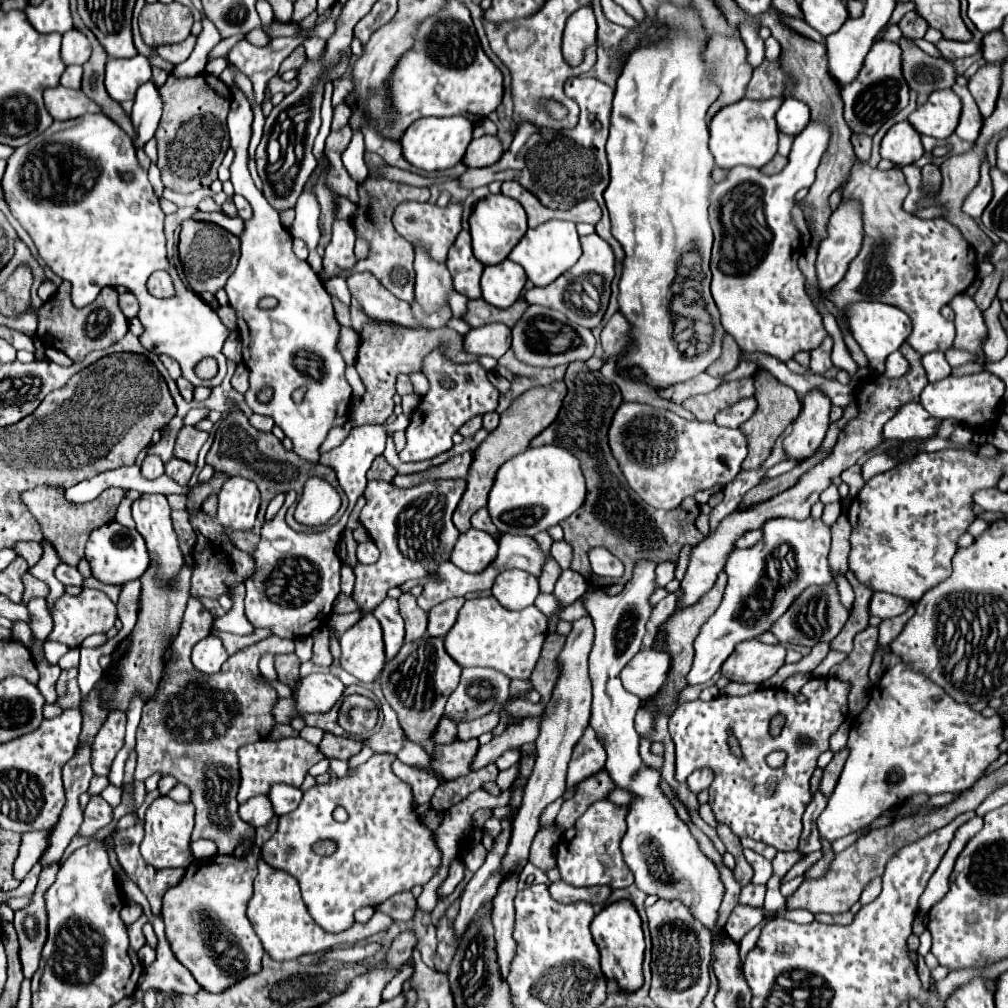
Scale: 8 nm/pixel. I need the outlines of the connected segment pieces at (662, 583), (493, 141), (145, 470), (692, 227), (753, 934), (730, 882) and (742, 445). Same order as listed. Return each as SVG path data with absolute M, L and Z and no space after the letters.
M660 563L656 575L658 587L666 587L670 581L674 581L674 571L676 571L676 563Z
M484 135L480 139L474 139L468 145L468 151L464 155L466 167L488 167L494 165L502 157L502 141L498 135Z
M148 455L146 459L144 459L144 463L142 463L142 475L146 477L146 479L156 479L156 477L160 477L164 473L164 463L162 463L162 459L158 457L158 455Z
M660 3L656 9L656 23L666 29L664 37L652 41L646 47L638 47L636 51L632 51L616 83L616 95L610 115L610 137L606 143L606 153L610 161L610 185L604 191L606 207L612 219L612 235L620 241L620 245L626 251L624 269L618 283L620 287L618 303L620 303L620 311L630 321L634 335L634 345L628 349L628 353L622 357L622 363L618 365L622 369L632 365L640 367L646 375L644 383L648 383L654 389L680 383L702 373L710 363L718 359L722 335L724 335L724 329L718 319L720 315L712 301L710 291L712 279L710 260L714 237L708 221L708 205L710 205L710 191L714 185L712 181L714 157L708 149L708 123L706 123L708 109L714 103L714 99L720 95L720 91L718 85L712 81L712 67L704 59L706 29L702 27L700 13L690 5Z
M763 918L762 921L758 925L756 925L752 930L750 930L741 940L740 942L740 958L741 958L740 969L742 969L742 971L743 971L744 961L746 959L746 955L748 951L750 951L750 949L752 949L756 945L761 929L768 922L769 922L769 919Z
M725 866L717 867L720 871L722 882L725 886L725 893L718 911L718 923L716 924L716 927L723 927L726 924L730 913L738 904L741 886L734 879L733 873L730 869Z
M622 403L614 413L614 423L608 431L608 443L614 457L620 463L628 485L652 507L656 509L674 509L682 503L684 497L694 495L696 491L710 489L714 485L726 485L740 473L740 463L746 457L746 437L740 429L718 427L716 423L688 421L680 415L664 409L656 409L642 403Z

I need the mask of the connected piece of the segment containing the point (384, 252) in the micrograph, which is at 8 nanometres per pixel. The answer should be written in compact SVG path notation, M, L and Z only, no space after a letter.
M370 175L364 183L360 183L358 191L360 191L360 203L358 203L354 227L356 227L356 235L362 235L364 239L368 239L370 257L358 261L352 273L370 271L372 275L378 277L378 281L390 293L394 293L402 301L412 303L414 301L414 279L416 279L416 273L412 267L414 249L412 249L410 241L406 241L402 235L396 233L396 229L392 225L392 213L394 213L396 205L403 201L427 202L430 191L426 187L412 187L412 185L404 185L404 183L386 181L386 179L380 179L378 175Z

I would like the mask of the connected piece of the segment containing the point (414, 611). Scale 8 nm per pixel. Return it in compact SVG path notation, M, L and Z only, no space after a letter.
M402 593L400 599L400 615L406 621L406 641L416 641L426 633L428 615L416 605L416 597L412 593Z

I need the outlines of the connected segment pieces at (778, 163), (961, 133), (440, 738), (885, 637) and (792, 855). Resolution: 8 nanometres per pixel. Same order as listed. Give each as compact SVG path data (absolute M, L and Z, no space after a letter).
M776 155L768 165L764 165L760 171L762 173L766 173L766 175L776 175L776 173L780 173L784 167L786 167L786 163L788 163L788 159L786 157L782 157L782 155Z
M954 85L952 89L962 101L962 115L960 115L960 123L956 127L956 135L964 141L974 143L978 139L978 133L980 133L980 127L982 127L982 115L978 111L978 105L974 103L974 97L970 95L968 87Z
M442 717L440 725L434 733L434 739L436 739L438 745L448 745L448 743L458 741L458 727L448 717Z
M910 605L902 615L898 615L898 617L892 617L892 619L886 619L886 621L882 621L880 623L880 637L878 637L878 643L882 645L882 647L886 647L900 631L902 631L902 627L906 625L906 621L910 619L914 615L914 607Z
M790 851L790 853L776 853L776 857L772 859L772 867L774 867L774 873L770 877L770 881L766 883L766 889L772 889L772 891L780 891L780 881L782 877L798 863L802 861L806 855L802 855L802 851Z

